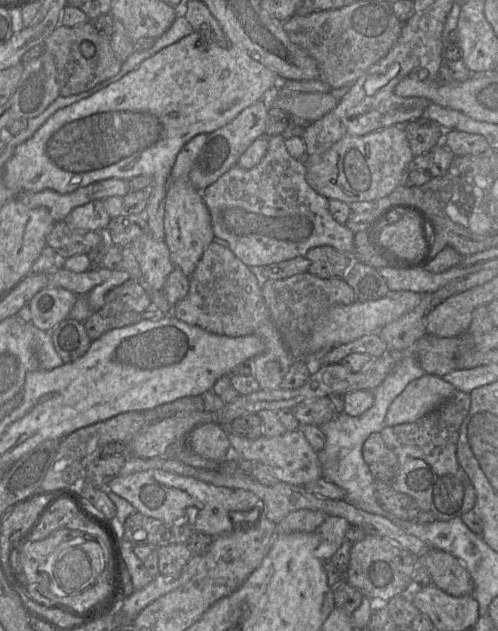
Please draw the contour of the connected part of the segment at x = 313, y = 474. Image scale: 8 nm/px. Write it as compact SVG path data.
M298 429L286 431L277 437L261 436L257 439L248 439L228 431L230 447L227 450L225 461L239 460L243 473L249 473L250 462L260 462L271 468L279 482L296 486L304 486L312 481L322 478L322 465L318 453L310 445L303 432Z

